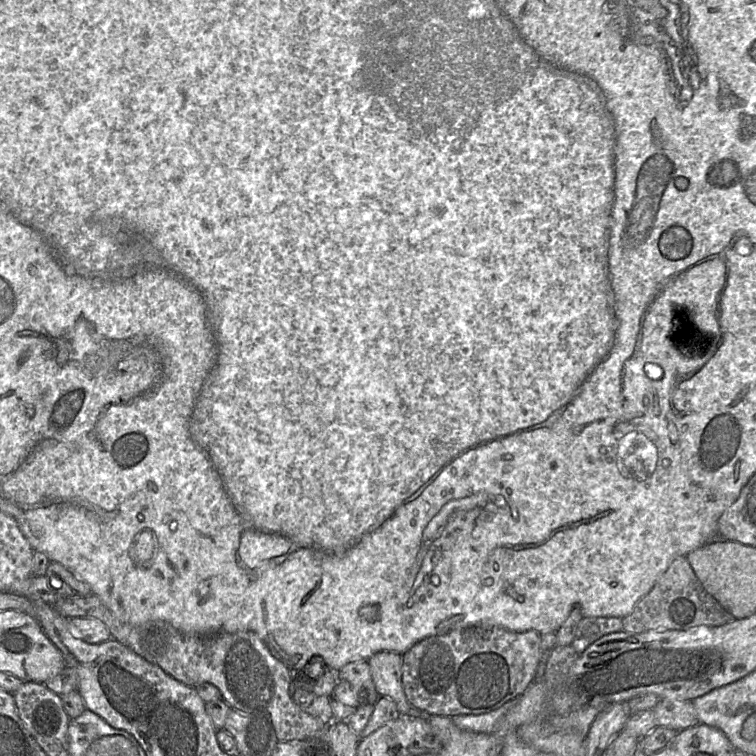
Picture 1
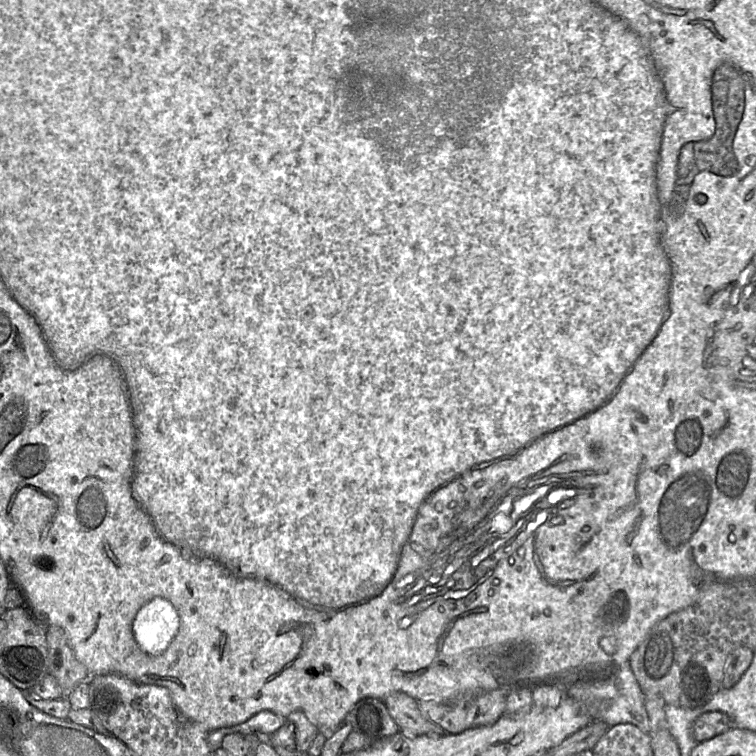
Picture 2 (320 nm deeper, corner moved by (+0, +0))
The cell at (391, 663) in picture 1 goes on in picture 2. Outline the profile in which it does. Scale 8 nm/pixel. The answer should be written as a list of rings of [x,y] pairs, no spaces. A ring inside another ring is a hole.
[[[395,692],[384,699],[386,707],[399,726],[400,732],[407,736],[448,734],[440,725],[424,716],[418,702],[404,692]]]

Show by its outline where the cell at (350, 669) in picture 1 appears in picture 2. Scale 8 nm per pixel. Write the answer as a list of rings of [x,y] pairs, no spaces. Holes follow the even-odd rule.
[[[366,697],[354,705],[342,723],[348,723],[354,731],[364,734],[370,743],[391,737],[400,731],[391,717],[384,700]]]

